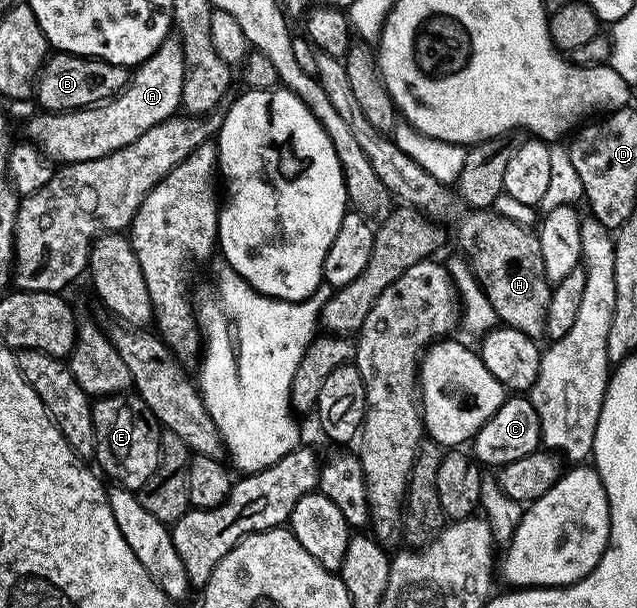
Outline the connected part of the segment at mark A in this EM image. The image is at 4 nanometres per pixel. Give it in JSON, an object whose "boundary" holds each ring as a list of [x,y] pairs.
{"boundary":[[[168,39],[147,60],[133,70],[126,88],[120,90],[109,101],[101,105],[91,105],[88,109],[71,109],[68,113],[38,114],[26,125],[26,133],[31,142],[54,163],[71,161],[95,161],[112,151],[120,151],[144,131],[159,125],[179,112],[184,87],[184,51],[182,42]]]}

